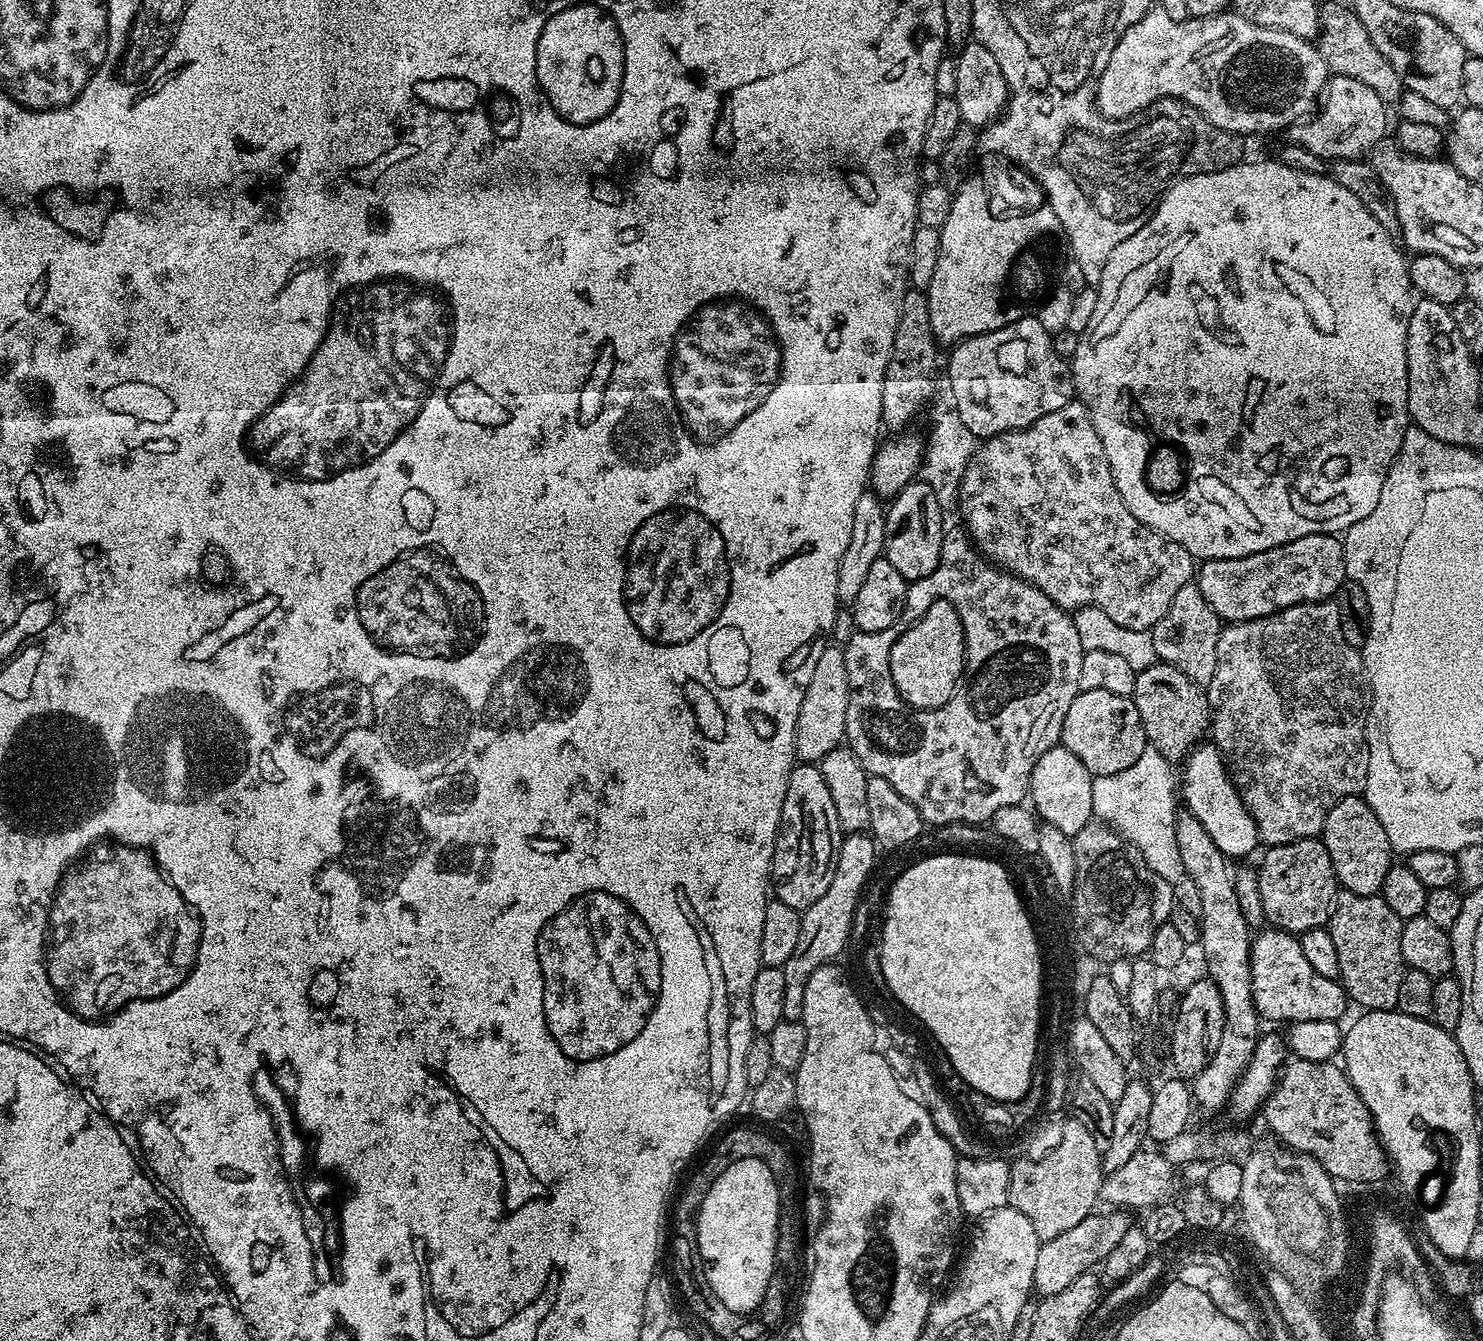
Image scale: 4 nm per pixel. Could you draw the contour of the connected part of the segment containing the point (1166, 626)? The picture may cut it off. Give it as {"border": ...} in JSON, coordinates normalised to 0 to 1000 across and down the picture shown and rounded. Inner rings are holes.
{"border":[[[808,435],[797,437],[797,440],[792,443],[792,449],[789,449],[789,455],[786,455],[786,458],[784,458],[782,464],[775,469],[780,493],[797,500],[797,503],[800,503],[800,506],[806,510],[814,512],[816,506],[819,506],[819,497],[821,497],[823,468],[823,459],[819,458],[816,449],[811,446]]]}

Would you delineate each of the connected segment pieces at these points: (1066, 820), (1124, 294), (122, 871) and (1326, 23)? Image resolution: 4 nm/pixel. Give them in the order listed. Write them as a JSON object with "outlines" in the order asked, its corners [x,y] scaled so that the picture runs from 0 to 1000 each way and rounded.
{"outlines":[[[[716,556],[705,559],[705,562],[703,562],[703,565],[700,565],[696,575],[695,602],[703,614],[713,616],[713,619],[724,624],[737,611],[737,581],[736,576],[732,574],[732,571],[730,571],[730,568],[727,568],[727,565],[724,565],[724,562],[722,562],[722,559],[719,559]]],[[[862,119],[847,119],[845,122],[837,121],[829,125],[821,125],[819,128],[811,128],[807,131],[798,132],[788,139],[782,147],[779,158],[767,172],[767,174],[762,174],[759,180],[757,180],[748,189],[746,198],[743,201],[743,207],[740,213],[740,228],[738,228],[738,237],[735,237],[735,243],[732,249],[728,251],[727,261],[722,267],[723,286],[726,296],[732,302],[736,310],[738,321],[740,321],[740,327],[743,330],[743,336],[747,342],[750,356],[753,360],[754,368],[757,368],[757,374],[774,394],[778,394],[786,403],[794,404],[807,418],[831,418],[842,415],[851,410],[856,410],[859,407],[864,407],[873,401],[878,401],[881,398],[906,397],[913,389],[921,386],[927,377],[929,377],[929,368],[932,368],[932,359],[935,359],[935,353],[945,333],[947,321],[951,318],[949,309],[949,244],[953,226],[953,218],[951,207],[949,206],[950,195],[947,189],[940,180],[939,174],[935,173],[927,163],[924,154],[916,149],[908,139],[902,139],[898,130],[876,128],[875,126],[864,122]]],[[[68,619],[67,623],[62,623],[54,635],[46,638],[43,641],[43,647],[40,647],[40,653],[38,653],[38,659],[35,659],[35,665],[32,665],[32,674],[30,674],[30,689],[27,694],[27,722],[30,722],[30,731],[32,731],[32,737],[35,737],[35,743],[49,761],[54,761],[54,764],[62,764],[64,767],[70,767],[70,764],[76,764],[76,761],[84,758],[89,749],[102,749],[102,746],[113,746],[116,740],[121,740],[127,731],[129,731],[129,725],[132,725],[132,719],[135,719],[135,707],[138,707],[138,680],[127,671],[127,665],[119,659],[119,653],[111,647],[111,641],[108,641],[108,635],[105,635],[104,625],[88,625],[81,623],[80,619]]],[[[893,2],[890,7],[890,20],[889,35],[896,54],[908,58],[916,58],[916,61],[924,64],[927,70],[932,72],[934,78],[939,79],[943,75],[948,66],[943,52],[940,52],[940,49],[937,49],[937,46],[935,46],[935,43],[929,40],[929,34],[924,31],[924,25],[921,25],[921,21],[918,19],[911,5],[906,6],[904,3]]]]}

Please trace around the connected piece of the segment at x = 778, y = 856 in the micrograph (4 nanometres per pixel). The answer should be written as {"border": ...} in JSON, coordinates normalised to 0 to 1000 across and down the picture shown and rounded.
{"border":[[[537,569],[530,586],[530,595],[527,598],[526,618],[523,623],[523,633],[521,641],[519,662],[523,670],[537,679],[549,676],[549,673],[557,667],[560,658],[562,658],[567,626],[568,618],[565,606],[562,604],[562,595],[560,595],[560,588],[557,587],[557,580],[554,580],[550,569]]]}

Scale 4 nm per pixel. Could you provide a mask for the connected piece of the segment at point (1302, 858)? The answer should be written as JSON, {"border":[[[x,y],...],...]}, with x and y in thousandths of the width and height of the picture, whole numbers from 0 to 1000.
{"border":[[[892,626],[873,626],[869,629],[858,629],[852,642],[848,644],[850,652],[850,677],[854,688],[866,695],[876,696],[895,690],[898,685],[902,660],[897,637]]]}

